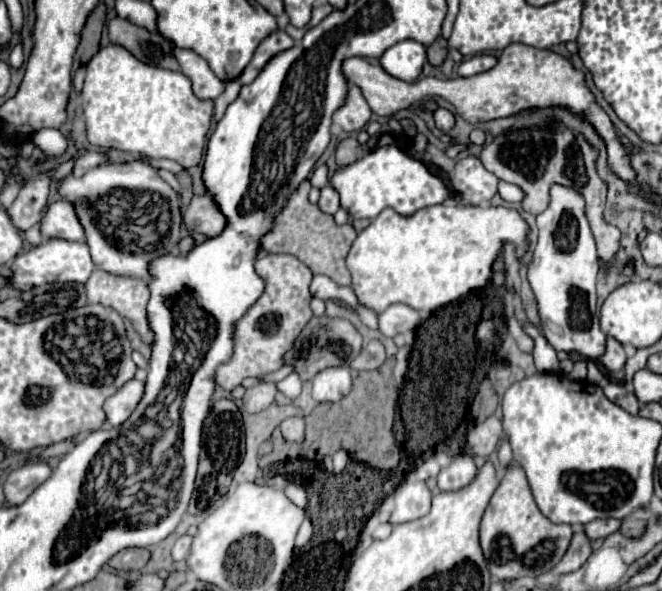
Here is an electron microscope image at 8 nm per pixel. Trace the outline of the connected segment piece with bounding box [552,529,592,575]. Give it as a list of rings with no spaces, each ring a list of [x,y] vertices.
[[[576,529],[574,537],[572,537],[572,543],[566,551],[566,555],[562,557],[562,561],[552,569],[552,573],[572,573],[576,569],[580,569],[586,559],[590,557],[592,553],[592,547],[590,547],[590,539],[586,539],[586,535],[582,535],[582,529]]]

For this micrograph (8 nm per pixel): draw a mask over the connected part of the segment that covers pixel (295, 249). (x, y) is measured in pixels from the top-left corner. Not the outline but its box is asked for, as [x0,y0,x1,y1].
[260,179,356,285]

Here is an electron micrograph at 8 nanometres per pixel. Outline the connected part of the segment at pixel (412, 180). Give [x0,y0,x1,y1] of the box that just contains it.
[330,145,450,219]

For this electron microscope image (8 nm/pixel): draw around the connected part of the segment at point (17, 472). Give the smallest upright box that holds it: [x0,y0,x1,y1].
[4,461,52,505]

